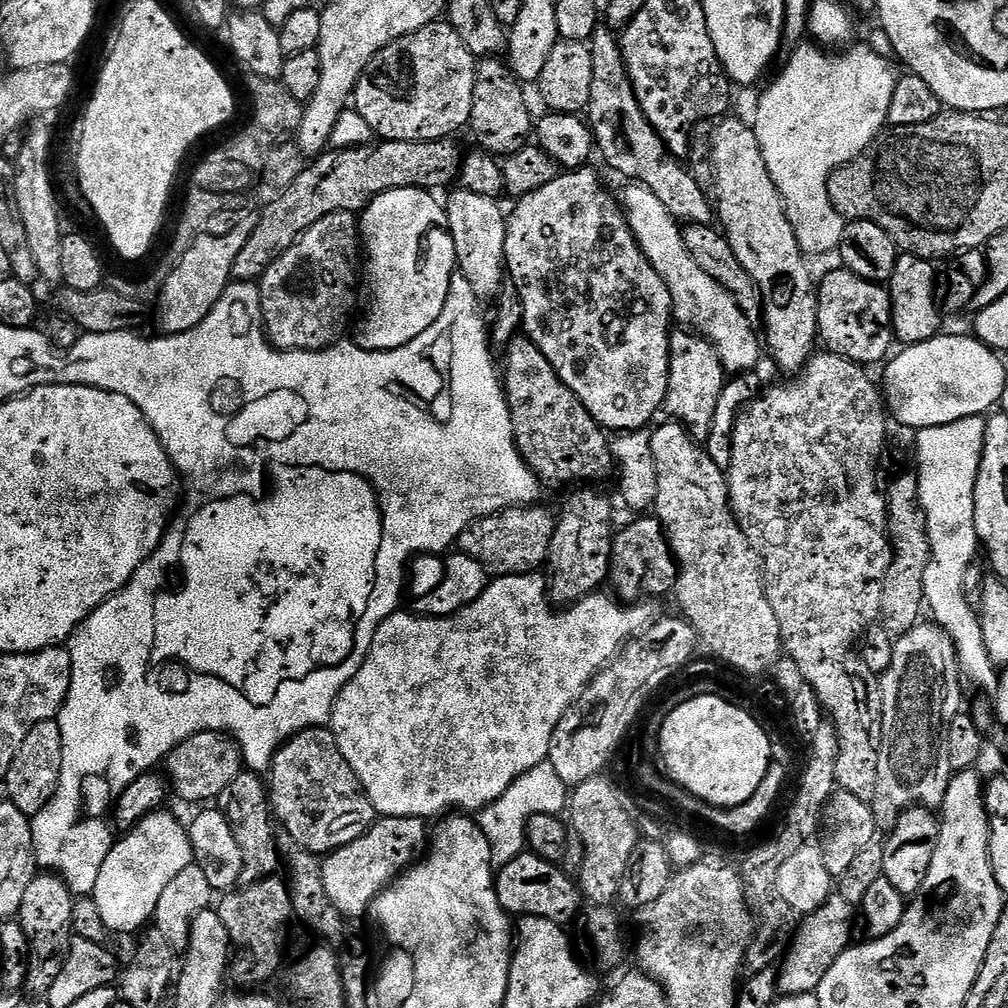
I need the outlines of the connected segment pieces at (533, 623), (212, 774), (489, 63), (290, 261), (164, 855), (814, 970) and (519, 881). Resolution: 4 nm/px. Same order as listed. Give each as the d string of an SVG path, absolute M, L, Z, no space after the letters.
M533 570L530 572L518 572L515 574L500 574L500 577L493 579L491 583L488 585L488 589L485 590L482 595L479 596L478 599L474 601L470 606L466 606L460 612L456 612L452 616L430 616L427 614L417 614L415 611L412 612L404 612L405 610L397 610L392 613L391 616L385 618L380 624L379 630L376 631L376 640L372 644L372 650L369 652L368 657L364 659L364 664L358 670L358 674L353 680L350 681L348 685L344 687L343 690L340 691L340 696L336 699L336 706L334 709L334 720L337 720L340 723L339 731L343 733L346 737L348 735L347 743L350 745L352 743L351 751L355 753L357 752L360 755L359 763L362 765L363 775L366 777L367 783L370 785L370 795L375 801L377 805L387 815L389 816L418 816L423 818L431 818L430 816L436 816L439 812L447 813L449 810L472 810L468 808L483 808L487 809L496 800L502 798L504 794L506 794L506 790L510 789L510 786L514 785L514 782L518 778L522 778L523 775L526 774L527 771L533 770L540 763L547 761L549 757L552 755L552 739L556 736L556 727L559 726L560 723L564 720L564 715L568 712L568 707L571 706L572 703L575 702L576 699L579 698L580 695L583 694L584 688L591 689L593 687L594 681L597 676L600 675L601 672L604 671L605 668L608 667L609 664L612 663L613 660L616 659L617 656L620 655L624 650L625 644L629 643L633 638L639 637L640 633L644 631L645 628L648 627L649 624L653 623L654 615L652 616L652 608L651 603L648 602L640 602L644 604L619 604L618 601L615 600L612 596L607 596L604 593L604 590L597 590L590 593L588 596L579 597L575 602L569 603L572 604L568 608L568 612L555 612L552 609L552 604L548 601L548 580L543 576L543 571Z
M199 732L183 740L166 757L167 775L180 790L184 800L212 800L229 791L232 784L245 771L246 757L239 739L227 732Z
M492 56L485 59L478 68L476 82L476 104L472 107L471 127L477 128L482 135L488 136L493 153L516 152L531 136L534 136L534 116L528 109L528 100L524 97L521 77L502 58Z
M357 213L326 214L326 218L314 222L300 241L264 272L260 284L261 307L272 343L285 350L319 350L343 341L360 300L360 288L362 292L362 233Z
M161 810L139 821L133 825L128 836L120 839L113 845L111 853L101 865L101 874L97 884L96 893L97 911L107 931L132 932L144 925L147 920L155 917L158 902L168 888L169 884L180 875L180 873L193 863L196 856L194 842L191 833L170 812Z
M833 894L828 897L828 903L819 905L808 921L799 925L794 939L790 944L792 961L782 968L782 980L788 983L788 992L816 992L820 983L828 980L828 972L834 966L837 958L853 943L852 927L858 924L858 904L847 900L844 896Z
M528 850L517 853L497 875L497 891L509 913L545 916L549 919L564 918L579 910L582 892L569 868L552 862Z

